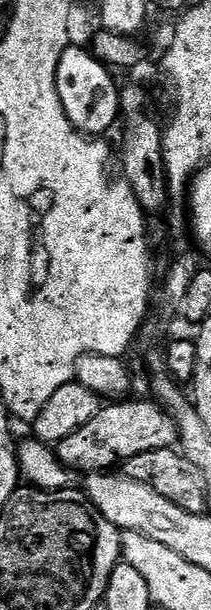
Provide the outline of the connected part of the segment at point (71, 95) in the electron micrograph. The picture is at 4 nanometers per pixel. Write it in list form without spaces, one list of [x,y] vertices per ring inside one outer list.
[[[70,45],[63,53],[63,57],[59,57],[59,69],[57,70],[57,88],[59,89],[59,101],[63,105],[63,109],[67,113],[67,117],[71,121],[71,125],[76,131],[90,137],[101,137],[113,127],[113,122],[118,122],[121,114],[121,92],[119,83],[113,80],[114,72],[110,70],[106,64],[100,59],[94,57],[92,50],[85,51],[77,45]]]

